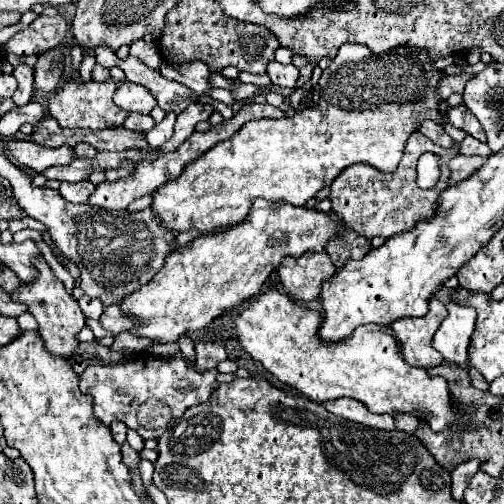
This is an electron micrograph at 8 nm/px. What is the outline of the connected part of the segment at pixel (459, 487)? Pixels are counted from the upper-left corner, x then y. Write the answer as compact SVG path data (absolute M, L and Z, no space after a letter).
M468 459L460 465L456 465L456 469L452 471L452 497L456 501L462 501L464 489L468 487L468 481L476 471L478 471L478 461L476 459Z

